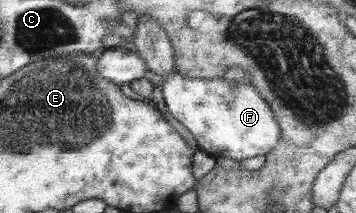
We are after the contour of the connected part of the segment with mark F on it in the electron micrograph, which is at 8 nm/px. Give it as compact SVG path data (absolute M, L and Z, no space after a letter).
M165 74L161 79L161 94L168 116L175 118L183 128L191 132L199 152L203 151L216 159L218 156L231 160L245 160L253 156L263 156L273 150L279 140L279 125L269 104L257 94L249 82L244 79L241 83L229 85L223 77L203 79L182 77L177 74Z

